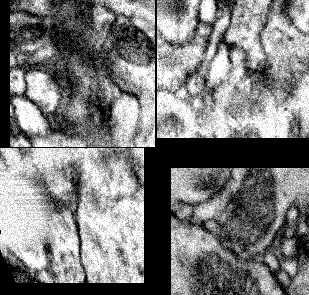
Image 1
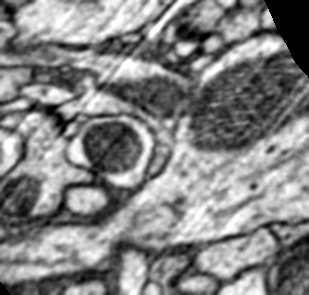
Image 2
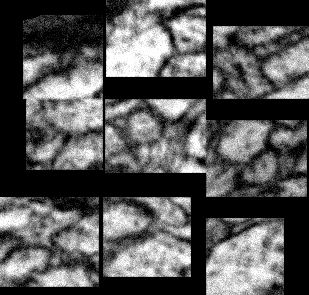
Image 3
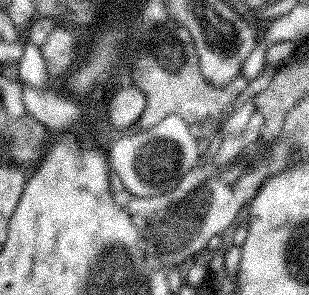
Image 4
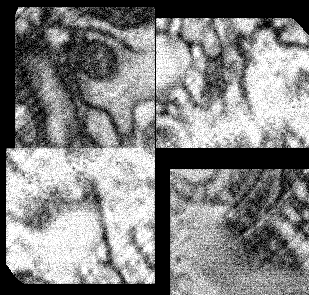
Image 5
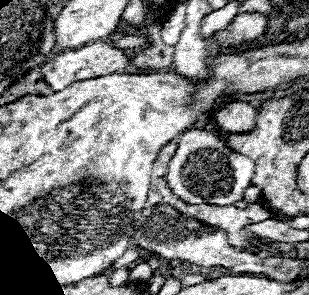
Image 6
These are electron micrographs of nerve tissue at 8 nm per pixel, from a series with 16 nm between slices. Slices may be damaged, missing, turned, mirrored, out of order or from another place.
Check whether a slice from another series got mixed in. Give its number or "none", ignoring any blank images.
3

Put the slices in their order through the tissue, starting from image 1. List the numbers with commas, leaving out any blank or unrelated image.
1, 4, 5, 6, 2

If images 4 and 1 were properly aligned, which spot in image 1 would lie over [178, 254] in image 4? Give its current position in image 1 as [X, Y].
[264, 238]

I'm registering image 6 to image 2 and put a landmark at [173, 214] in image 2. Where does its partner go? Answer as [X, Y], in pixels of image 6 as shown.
[150, 100]

